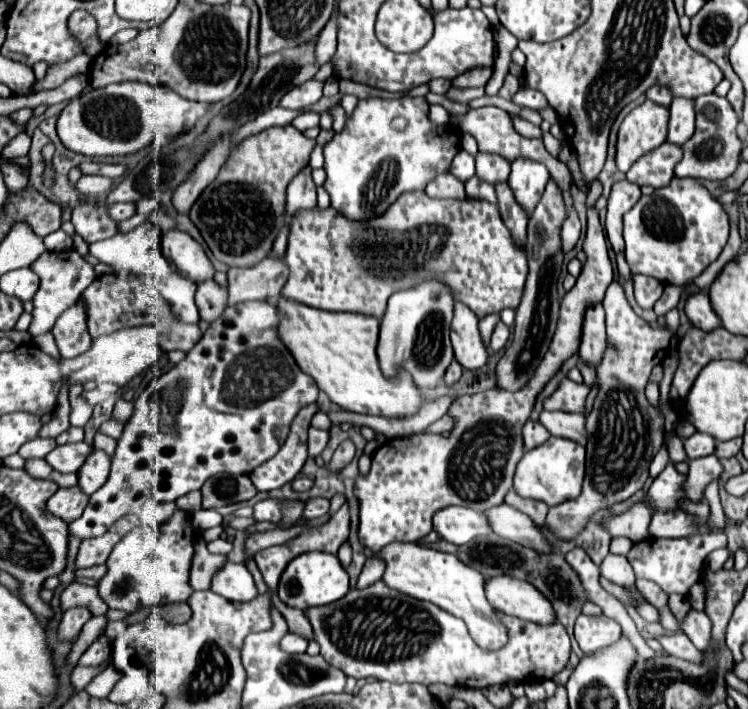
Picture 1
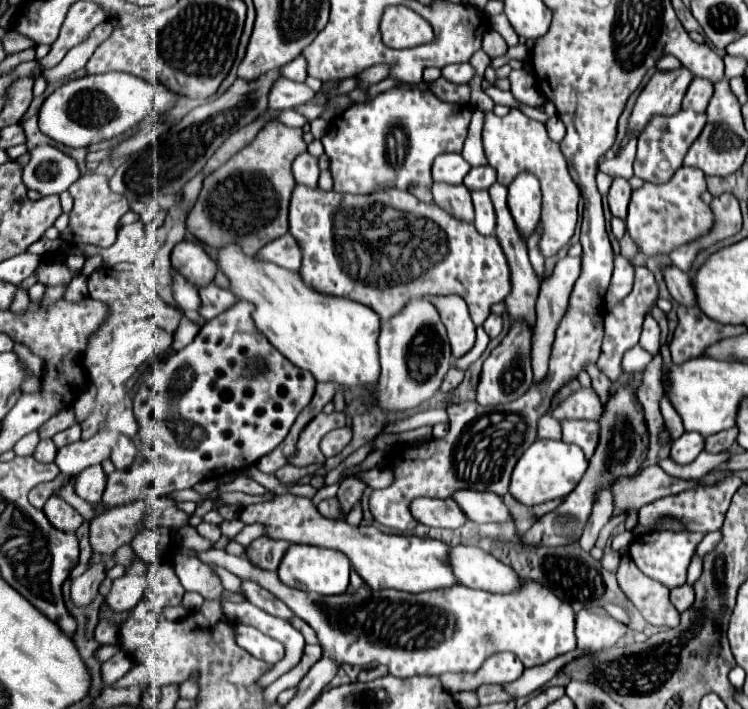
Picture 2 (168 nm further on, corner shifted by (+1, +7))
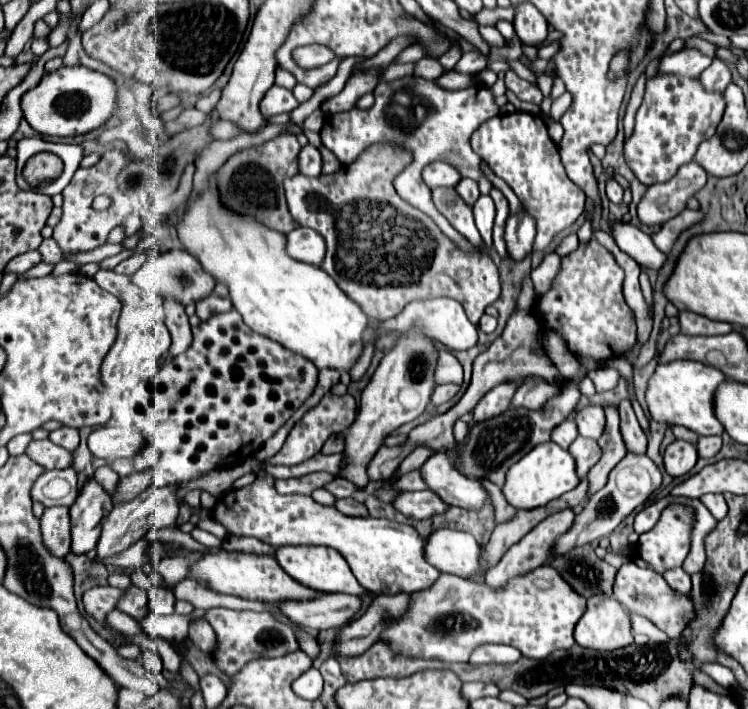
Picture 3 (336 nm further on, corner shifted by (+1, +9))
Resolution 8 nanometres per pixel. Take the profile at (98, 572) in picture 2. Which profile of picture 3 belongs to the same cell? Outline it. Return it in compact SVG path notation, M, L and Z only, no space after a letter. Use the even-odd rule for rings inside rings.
M150 487L144 493L140 493L134 501L122 503L120 507L114 507L112 513L108 515L108 519L102 525L102 535L100 541L96 545L96 561L102 563L104 559L126 551L130 545L134 545L136 541L140 541L150 529L158 527L158 529L168 529L168 527L176 527L176 519L178 519L178 499L176 499L176 487L164 487L164 489L156 489Z

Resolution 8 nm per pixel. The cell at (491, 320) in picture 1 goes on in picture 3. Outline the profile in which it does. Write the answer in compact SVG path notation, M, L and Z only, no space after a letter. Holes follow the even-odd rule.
M440 349L438 367L436 367L436 385L442 383L462 383L462 365L460 361L446 349Z

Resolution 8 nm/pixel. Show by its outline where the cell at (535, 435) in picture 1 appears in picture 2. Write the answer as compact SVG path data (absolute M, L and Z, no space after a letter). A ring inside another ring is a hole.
M546 413L540 421L538 421L538 437L542 439L562 439L562 427L560 421L554 419L550 413Z

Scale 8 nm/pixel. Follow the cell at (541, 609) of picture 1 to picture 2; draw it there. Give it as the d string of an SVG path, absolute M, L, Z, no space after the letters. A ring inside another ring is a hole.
M454 545L448 553L448 563L454 577L472 589L510 593L520 583L514 569L508 569L508 565L476 545Z

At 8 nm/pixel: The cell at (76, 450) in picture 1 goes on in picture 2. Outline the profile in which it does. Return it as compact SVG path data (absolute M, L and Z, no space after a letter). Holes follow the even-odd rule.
M100 429L88 441L76 441L68 447L58 449L56 465L64 475L76 477L80 471L92 465L100 465L104 459L108 459L116 443L118 443L118 431Z

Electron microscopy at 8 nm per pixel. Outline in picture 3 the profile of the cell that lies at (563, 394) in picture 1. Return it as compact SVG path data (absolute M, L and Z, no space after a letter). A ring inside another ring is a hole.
M586 405L582 411L574 415L574 421L578 425L578 433L590 439L598 439L604 431L604 411L600 405Z

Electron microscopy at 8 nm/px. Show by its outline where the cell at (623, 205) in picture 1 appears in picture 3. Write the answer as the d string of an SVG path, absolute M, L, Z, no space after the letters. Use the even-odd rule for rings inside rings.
M608 179L606 181L606 195L608 195L608 199L612 201L612 203L622 203L622 195L624 195L624 189L622 189L622 185L616 181L616 179Z

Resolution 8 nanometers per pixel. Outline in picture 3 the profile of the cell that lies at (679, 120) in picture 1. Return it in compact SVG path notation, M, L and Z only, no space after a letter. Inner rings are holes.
M714 59L712 65L700 75L700 85L708 91L724 91L726 85L730 83L732 75L730 75L730 69L726 67L724 61L720 59Z

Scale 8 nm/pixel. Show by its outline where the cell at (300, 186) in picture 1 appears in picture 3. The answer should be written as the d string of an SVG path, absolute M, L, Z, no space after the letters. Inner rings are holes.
M306 145L298 155L298 169L306 177L316 177L322 171L322 155L316 147Z

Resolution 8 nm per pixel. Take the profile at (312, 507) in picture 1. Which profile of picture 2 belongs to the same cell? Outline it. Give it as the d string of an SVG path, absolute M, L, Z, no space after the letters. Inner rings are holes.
M334 497L334 499L324 499L324 501L320 501L318 507L320 507L320 513L322 513L324 517L336 517L336 519L344 517L344 515L342 515L342 507L340 507L340 503L338 503L336 497Z

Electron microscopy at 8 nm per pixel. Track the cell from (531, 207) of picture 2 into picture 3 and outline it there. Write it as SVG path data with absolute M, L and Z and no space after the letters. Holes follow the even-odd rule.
M520 205L520 211L510 215L506 221L506 247L510 251L512 259L524 259L532 251L536 235L536 219L526 211L524 205Z

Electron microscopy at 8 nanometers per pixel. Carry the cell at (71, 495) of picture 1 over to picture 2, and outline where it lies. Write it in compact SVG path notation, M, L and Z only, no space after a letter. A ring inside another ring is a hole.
M56 497L48 499L44 505L44 515L48 517L48 521L66 533L74 533L80 525L82 525L82 515L76 513L76 509L72 509L70 505L64 505L62 501L56 501Z

